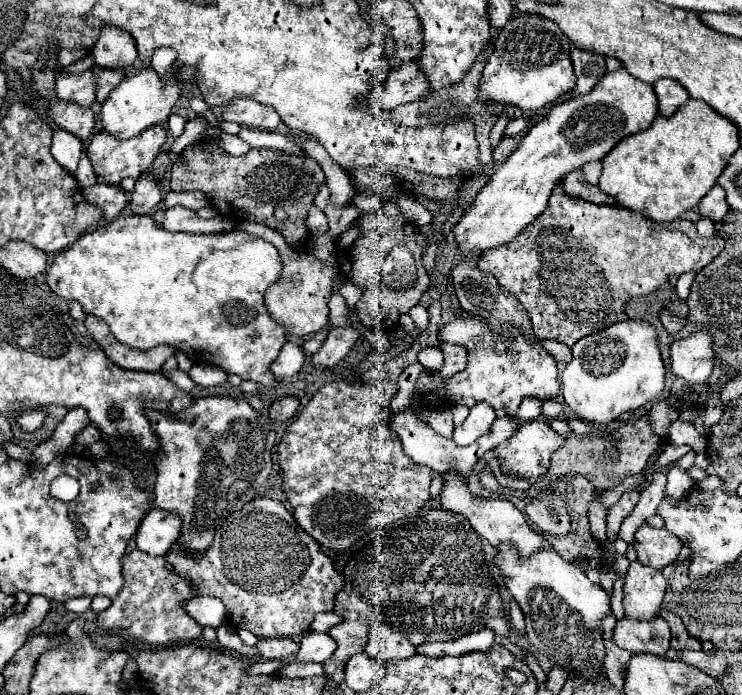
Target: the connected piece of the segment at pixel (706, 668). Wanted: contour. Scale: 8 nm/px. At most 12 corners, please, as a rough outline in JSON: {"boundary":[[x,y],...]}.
{"boundary":[[682,650],[680,658],[720,678],[726,670],[722,652]]}

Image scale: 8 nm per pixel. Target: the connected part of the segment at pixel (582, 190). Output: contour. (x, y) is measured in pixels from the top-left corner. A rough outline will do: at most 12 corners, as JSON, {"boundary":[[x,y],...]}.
{"boundary":[[582,170],[562,182],[568,196],[594,204],[616,204],[598,186],[588,184]]}

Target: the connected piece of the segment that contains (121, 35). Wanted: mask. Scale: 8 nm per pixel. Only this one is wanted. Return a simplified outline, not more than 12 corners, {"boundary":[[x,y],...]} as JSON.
{"boundary":[[104,24],[92,48],[100,68],[128,70],[138,58],[130,32]]}

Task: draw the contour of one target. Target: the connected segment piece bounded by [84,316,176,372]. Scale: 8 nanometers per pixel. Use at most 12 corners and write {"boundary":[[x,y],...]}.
{"boundary":[[96,316],[84,320],[94,342],[120,368],[160,372],[176,348],[120,344]]}

